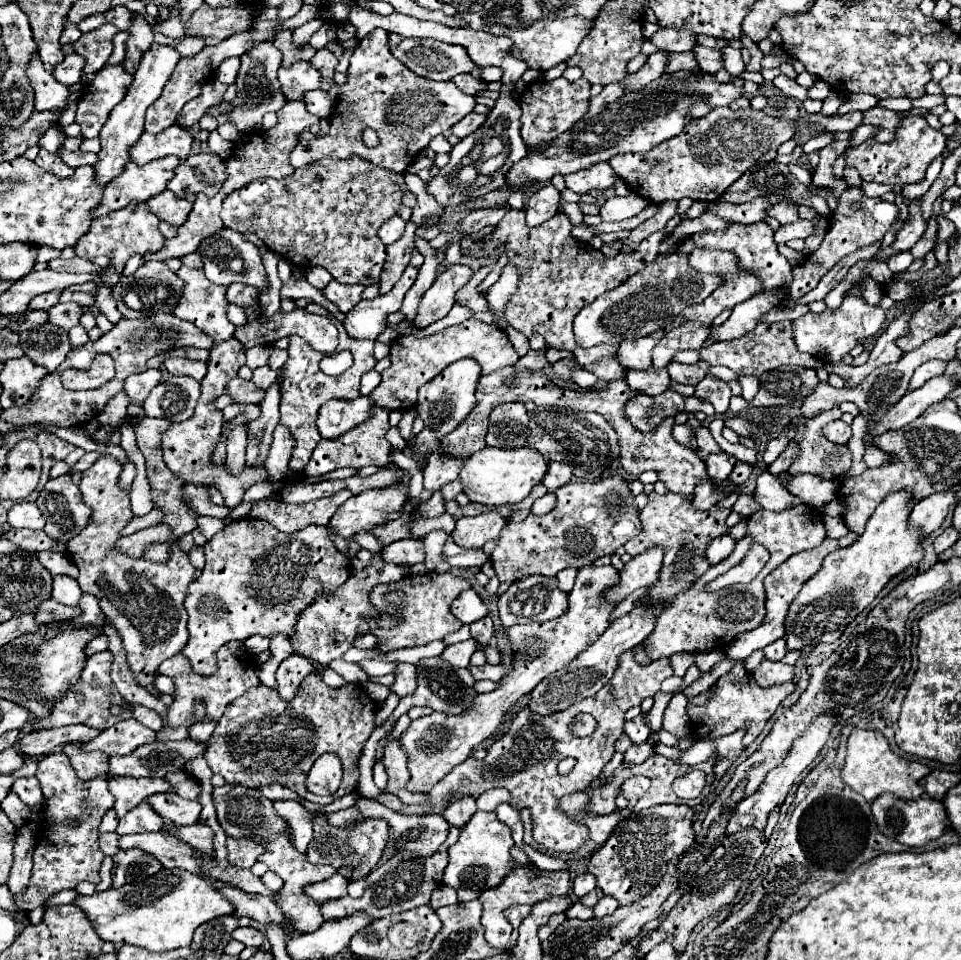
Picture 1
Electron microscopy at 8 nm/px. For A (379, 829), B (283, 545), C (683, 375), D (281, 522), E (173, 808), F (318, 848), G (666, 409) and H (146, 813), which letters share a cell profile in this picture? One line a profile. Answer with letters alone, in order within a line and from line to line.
A F
B
C
D
E
G
H

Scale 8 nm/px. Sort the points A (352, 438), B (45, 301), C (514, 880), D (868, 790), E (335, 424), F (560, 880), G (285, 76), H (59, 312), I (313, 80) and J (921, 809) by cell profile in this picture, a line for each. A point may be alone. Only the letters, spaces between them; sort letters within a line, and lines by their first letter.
A
B
C F
D
E
G I
H
J

